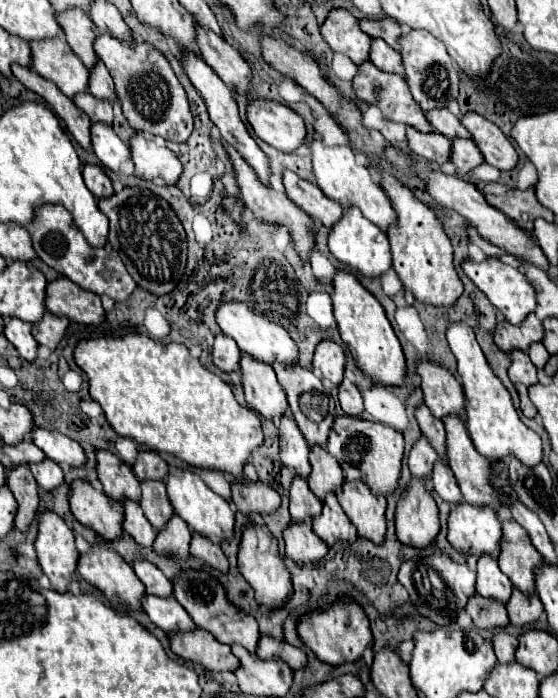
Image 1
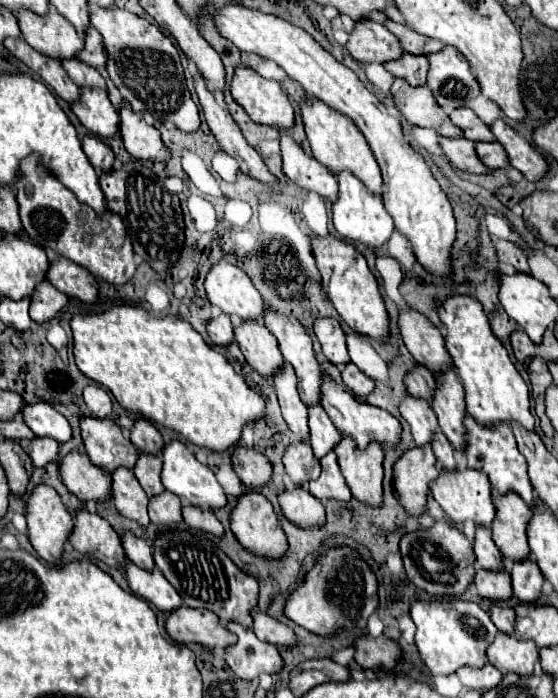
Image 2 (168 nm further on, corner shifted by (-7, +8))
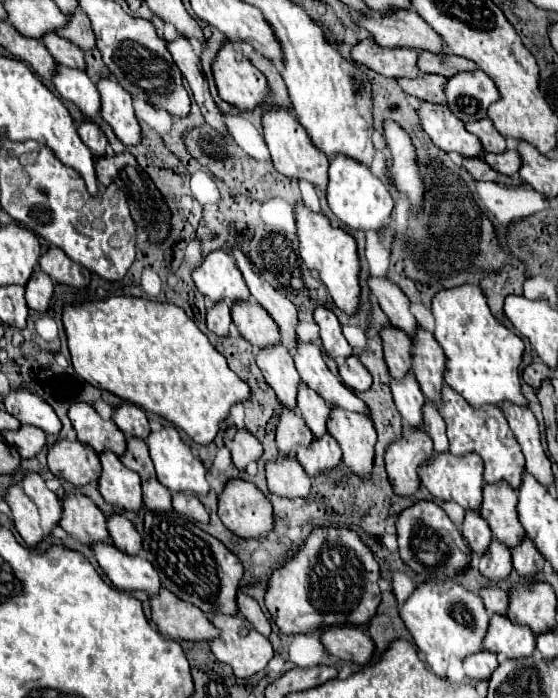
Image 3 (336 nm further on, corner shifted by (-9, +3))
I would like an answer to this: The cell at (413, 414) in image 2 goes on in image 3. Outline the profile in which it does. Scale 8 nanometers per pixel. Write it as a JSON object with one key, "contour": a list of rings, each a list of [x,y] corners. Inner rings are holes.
{"contour":[[[406,373],[406,377],[402,379],[390,379],[390,391],[402,415],[402,423],[410,427],[420,427],[424,397],[416,377],[412,373]]]}

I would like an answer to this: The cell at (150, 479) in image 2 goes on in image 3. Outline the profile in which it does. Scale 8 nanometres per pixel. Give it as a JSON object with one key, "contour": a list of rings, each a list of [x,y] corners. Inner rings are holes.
{"contour":[[[126,437],[126,451],[120,457],[120,461],[128,469],[138,471],[138,475],[142,477],[142,481],[148,481],[148,479],[154,477],[154,465],[150,461],[146,443],[142,439],[138,439],[138,437]]]}

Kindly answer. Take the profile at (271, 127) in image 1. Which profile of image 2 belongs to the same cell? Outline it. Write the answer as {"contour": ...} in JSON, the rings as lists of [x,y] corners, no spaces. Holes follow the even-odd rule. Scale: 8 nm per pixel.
{"contour":[[[238,66],[230,92],[254,122],[278,130],[294,126],[294,108],[276,80],[262,78],[254,70]]]}

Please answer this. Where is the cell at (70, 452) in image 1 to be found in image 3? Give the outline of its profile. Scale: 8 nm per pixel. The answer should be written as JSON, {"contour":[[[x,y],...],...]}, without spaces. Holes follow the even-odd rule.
{"contour":[[[10,387],[4,395],[4,409],[18,417],[20,423],[34,425],[44,433],[60,433],[60,421],[50,405],[24,387]]]}

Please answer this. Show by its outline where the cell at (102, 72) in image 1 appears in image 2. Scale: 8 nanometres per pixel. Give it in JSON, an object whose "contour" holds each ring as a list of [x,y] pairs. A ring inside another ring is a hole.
{"contour":[[[90,26],[88,32],[86,32],[86,46],[84,50],[80,52],[78,56],[84,64],[96,68],[96,70],[102,70],[106,68],[106,62],[108,62],[108,54],[104,50],[104,44],[102,44],[102,36]]]}

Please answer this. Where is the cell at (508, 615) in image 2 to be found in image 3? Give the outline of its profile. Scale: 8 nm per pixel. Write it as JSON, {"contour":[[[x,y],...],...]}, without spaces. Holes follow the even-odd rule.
{"contour":[[[482,587],[480,589],[480,597],[482,597],[488,613],[502,613],[502,615],[506,615],[508,593],[504,589],[500,589],[500,587]]]}

